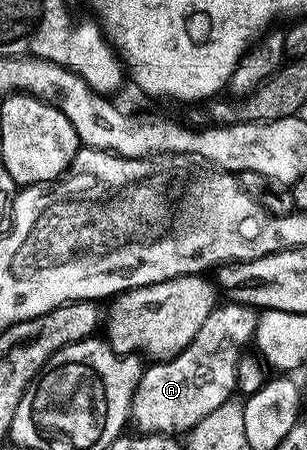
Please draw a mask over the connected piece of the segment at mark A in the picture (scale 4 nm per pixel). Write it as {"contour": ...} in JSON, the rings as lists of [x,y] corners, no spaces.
{"contour":[[[227,303],[213,308],[186,350],[169,360],[149,363],[141,371],[130,413],[131,423],[136,423],[141,433],[187,434],[206,414],[233,399],[237,391],[236,367],[242,355],[240,347],[253,343],[258,312],[244,304]]]}

